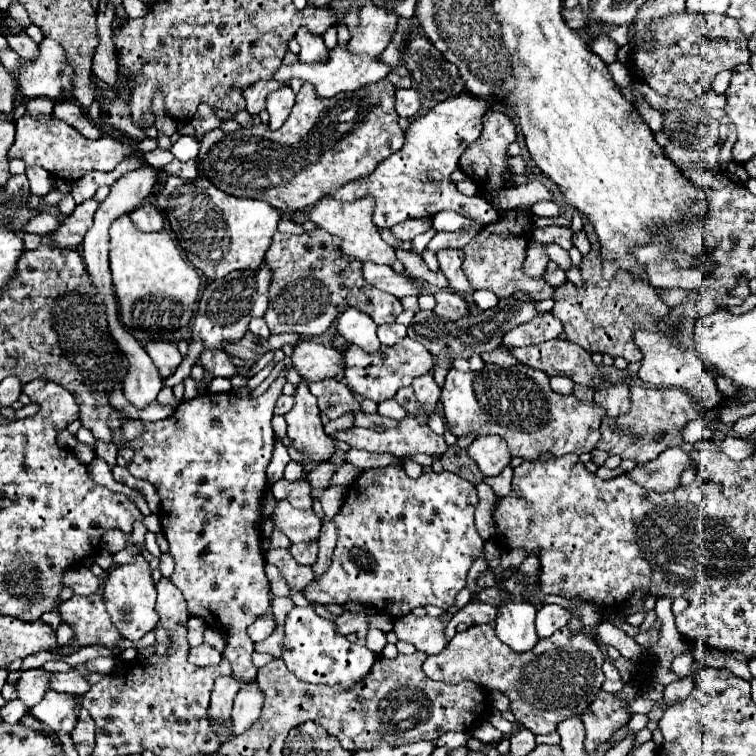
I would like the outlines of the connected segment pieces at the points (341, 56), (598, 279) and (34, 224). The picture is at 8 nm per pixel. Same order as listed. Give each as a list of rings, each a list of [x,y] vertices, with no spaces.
[[[336,46],[334,50],[330,50],[330,58],[326,64],[302,64],[302,62],[296,62],[296,64],[282,64],[276,74],[274,74],[274,80],[276,82],[290,82],[292,78],[300,78],[302,82],[310,82],[314,86],[314,92],[318,94],[318,98],[332,98],[340,92],[348,92],[348,90],[358,90],[366,84],[372,84],[384,76],[388,76],[390,68],[380,62],[378,58],[370,58],[370,56],[354,56],[346,50],[346,46]]]
[[[584,222],[584,230],[590,238],[592,250],[588,256],[582,258],[580,272],[584,276],[584,288],[576,288],[572,282],[566,282],[564,286],[554,290],[554,308],[552,316],[556,316],[570,342],[582,346],[588,352],[600,352],[610,356],[622,356],[628,362],[640,362],[642,352],[634,344],[634,328],[642,326],[648,330],[656,330],[656,320],[668,314],[668,306],[660,302],[656,290],[652,286],[646,286],[642,280],[634,278],[634,274],[626,270],[618,270],[614,278],[606,280],[602,276],[602,254],[598,246],[598,238],[592,230],[594,226],[590,222]]]
[[[40,212],[28,222],[26,232],[36,232],[36,234],[52,234],[60,226],[60,218],[50,214],[50,212]]]

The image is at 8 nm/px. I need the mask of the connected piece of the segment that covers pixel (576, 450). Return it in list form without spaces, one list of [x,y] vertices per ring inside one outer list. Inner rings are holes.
[[[490,364],[490,368],[482,368],[478,372],[460,372],[452,368],[446,376],[446,382],[442,386],[442,396],[440,402],[444,404],[444,418],[448,430],[456,436],[466,436],[466,434],[478,434],[478,436],[488,436],[488,434],[498,434],[508,442],[510,454],[520,456],[524,460],[538,460],[540,454],[550,454],[550,456],[564,456],[564,454],[576,454],[580,456],[582,452],[590,452],[596,448],[598,438],[600,438],[600,422],[606,416],[606,410],[598,406],[596,402],[584,404],[576,400],[574,394],[564,396],[558,394],[550,388],[550,376],[542,370],[534,370],[532,366],[526,364],[516,364],[510,368],[500,368],[496,364]]]

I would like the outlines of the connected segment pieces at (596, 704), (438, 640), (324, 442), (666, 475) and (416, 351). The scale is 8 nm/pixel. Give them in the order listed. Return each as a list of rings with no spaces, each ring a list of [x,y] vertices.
[[[600,692],[588,710],[580,714],[580,718],[586,720],[586,752],[596,750],[596,746],[606,742],[618,726],[628,722],[630,712],[626,712],[626,704],[628,702],[614,698],[614,694]]]
[[[444,612],[442,616],[414,616],[408,614],[394,622],[394,634],[402,642],[410,642],[416,650],[424,652],[426,656],[436,656],[446,648],[446,626],[454,614]]]
[[[302,378],[296,386],[294,406],[288,414],[284,414],[284,418],[288,422],[288,438],[292,440],[292,446],[312,458],[312,464],[304,468],[304,474],[334,454],[332,436],[324,434],[316,396],[308,390],[306,378]]]
[[[670,448],[670,450],[664,450],[654,462],[636,466],[630,472],[630,476],[640,486],[652,488],[656,492],[668,492],[680,484],[680,474],[690,464],[692,464],[690,454],[686,454],[682,448]]]
[[[404,338],[402,342],[398,342],[396,346],[380,346],[378,352],[368,354],[358,346],[350,346],[344,354],[346,360],[346,384],[354,394],[362,394],[364,398],[374,400],[376,404],[394,398],[394,394],[402,388],[402,386],[410,386],[414,378],[430,372],[434,368],[434,356],[418,342],[412,338]]]

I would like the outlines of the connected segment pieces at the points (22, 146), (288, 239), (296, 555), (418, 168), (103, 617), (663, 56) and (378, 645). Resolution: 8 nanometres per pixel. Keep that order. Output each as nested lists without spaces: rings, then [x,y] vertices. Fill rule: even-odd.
[[[22,116],[16,122],[16,142],[12,144],[8,158],[22,158],[26,164],[38,164],[50,174],[54,174],[56,178],[78,180],[88,170],[100,170],[100,172],[114,170],[118,158],[126,158],[132,152],[132,148],[136,148],[138,152],[150,152],[156,146],[158,144],[154,138],[148,138],[134,146],[128,140],[114,140],[110,136],[102,136],[98,140],[86,140],[78,130],[74,130],[66,122],[54,118],[48,118],[46,122],[46,120],[34,120],[30,116]]]
[[[314,228],[304,234],[282,234],[276,232],[272,246],[266,252],[266,264],[272,270],[270,282],[270,306],[264,314],[264,320],[270,328],[270,334],[298,332],[302,336],[324,334],[332,320],[346,308],[354,306],[370,316],[376,324],[394,322],[404,310],[400,300],[392,294],[386,294],[370,286],[362,278],[362,262],[358,260],[334,260],[340,240],[328,234],[322,228]]]
[[[306,542],[306,544],[292,544],[290,546],[290,554],[292,558],[302,564],[302,566],[312,566],[316,562],[316,552],[318,552],[318,546],[316,542]]]
[[[462,94],[436,104],[428,114],[410,122],[406,130],[406,142],[398,152],[378,162],[376,170],[370,176],[344,184],[332,196],[338,200],[374,196],[374,224],[380,230],[392,228],[394,224],[406,222],[410,218],[434,218],[434,214],[442,210],[454,210],[480,224],[494,222],[500,214],[498,210],[492,210],[492,206],[484,198],[468,198],[460,194],[450,180],[450,174],[458,168],[458,158],[462,156],[462,152],[478,140],[482,130],[480,118],[488,112],[488,106],[490,102],[474,98],[470,94]]]
[[[74,594],[70,600],[62,602],[60,618],[74,630],[70,644],[74,650],[84,646],[106,646],[108,650],[114,650],[124,640],[118,634],[114,622],[110,622],[110,614],[106,612],[106,598],[102,594]]]
[[[668,14],[650,22],[646,34],[654,46],[634,52],[626,66],[636,80],[648,82],[652,90],[664,96],[692,100],[710,90],[718,72],[732,70],[750,60],[750,50],[738,24],[722,14]]]
[[[370,628],[370,634],[366,636],[366,648],[372,650],[374,654],[380,654],[384,646],[386,646],[386,634],[382,630]]]

